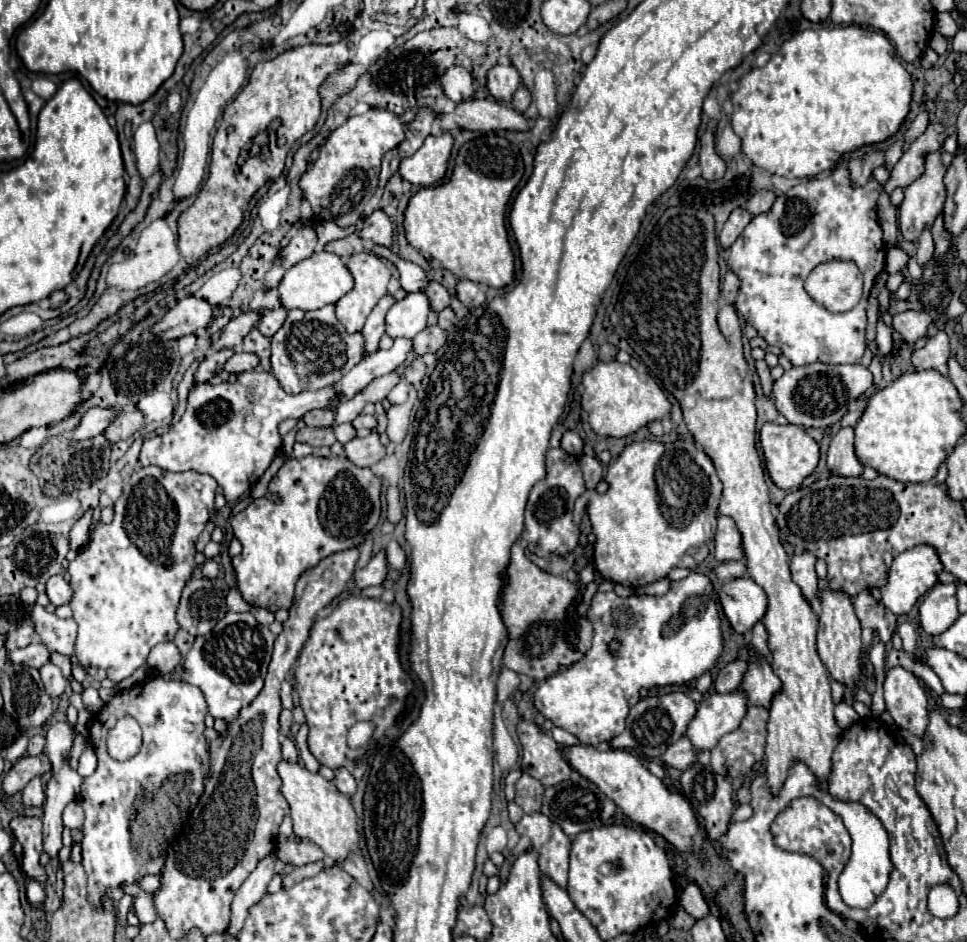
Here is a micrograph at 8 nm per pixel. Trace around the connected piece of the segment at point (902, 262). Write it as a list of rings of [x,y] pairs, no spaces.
[[[889,250],[887,252],[887,268],[885,270],[889,274],[897,274],[903,268],[907,268],[907,260],[909,260],[909,256],[905,252],[901,252],[901,250]]]

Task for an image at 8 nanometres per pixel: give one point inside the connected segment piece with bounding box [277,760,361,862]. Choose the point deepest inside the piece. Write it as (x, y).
(321, 814)

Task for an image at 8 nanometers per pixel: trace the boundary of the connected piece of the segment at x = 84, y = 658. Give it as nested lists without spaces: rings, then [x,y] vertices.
[[[147,466],[131,474],[131,482],[123,486],[123,496],[115,502],[113,522],[103,524],[99,520],[91,532],[89,544],[77,552],[77,558],[67,568],[71,576],[71,588],[75,592],[69,606],[79,626],[75,652],[81,664],[105,668],[107,678],[119,684],[137,668],[145,666],[147,654],[153,646],[171,642],[175,638],[179,630],[175,620],[177,604],[187,580],[197,568],[195,542],[207,520],[215,514],[215,490],[217,484],[213,484],[213,478],[197,472],[175,474],[157,466]]]

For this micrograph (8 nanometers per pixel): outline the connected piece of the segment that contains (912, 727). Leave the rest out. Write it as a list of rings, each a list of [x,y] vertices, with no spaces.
[[[897,666],[897,668],[891,668],[887,674],[885,674],[885,706],[887,706],[887,712],[891,714],[891,718],[895,720],[895,724],[899,728],[905,728],[909,730],[911,734],[915,734],[917,738],[925,736],[925,728],[929,724],[929,712],[927,712],[927,696],[925,696],[925,690],[919,682],[917,676],[913,676],[911,672],[907,672],[905,668]]]

